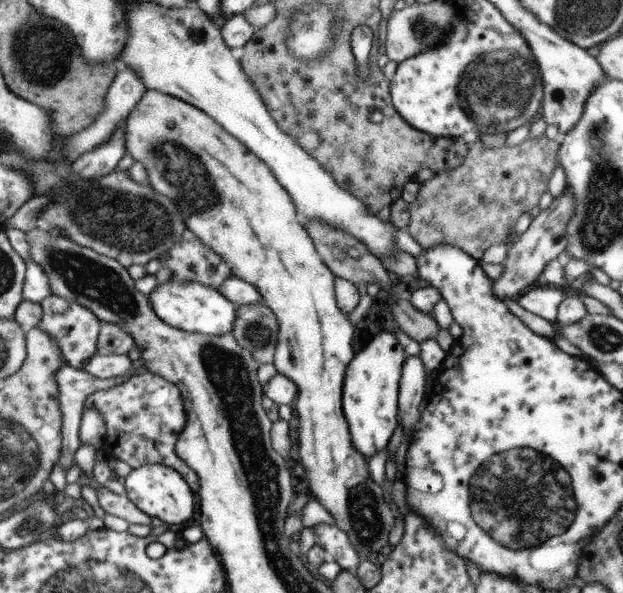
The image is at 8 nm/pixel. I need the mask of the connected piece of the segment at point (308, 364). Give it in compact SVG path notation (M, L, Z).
M146 89L124 124L126 153L133 161L144 164L150 188L158 188L162 196L176 200L177 208L182 208L181 216L185 217L188 232L217 253L232 269L233 276L257 289L261 303L274 312L279 328L272 366L297 389L298 400L294 408L299 424L298 454L304 464L311 496L333 517L335 526L348 534L354 548L368 546L358 550L361 559L368 552L378 552L388 540L394 516L382 500L380 486L360 484L368 480L368 472L362 456L352 448L341 405L345 371L353 360L350 346L352 324L336 306L333 273L320 254L316 254L316 246L312 246L307 230L298 224L288 194L276 184L268 168L252 152L220 130L220 126L204 112L177 97Z

